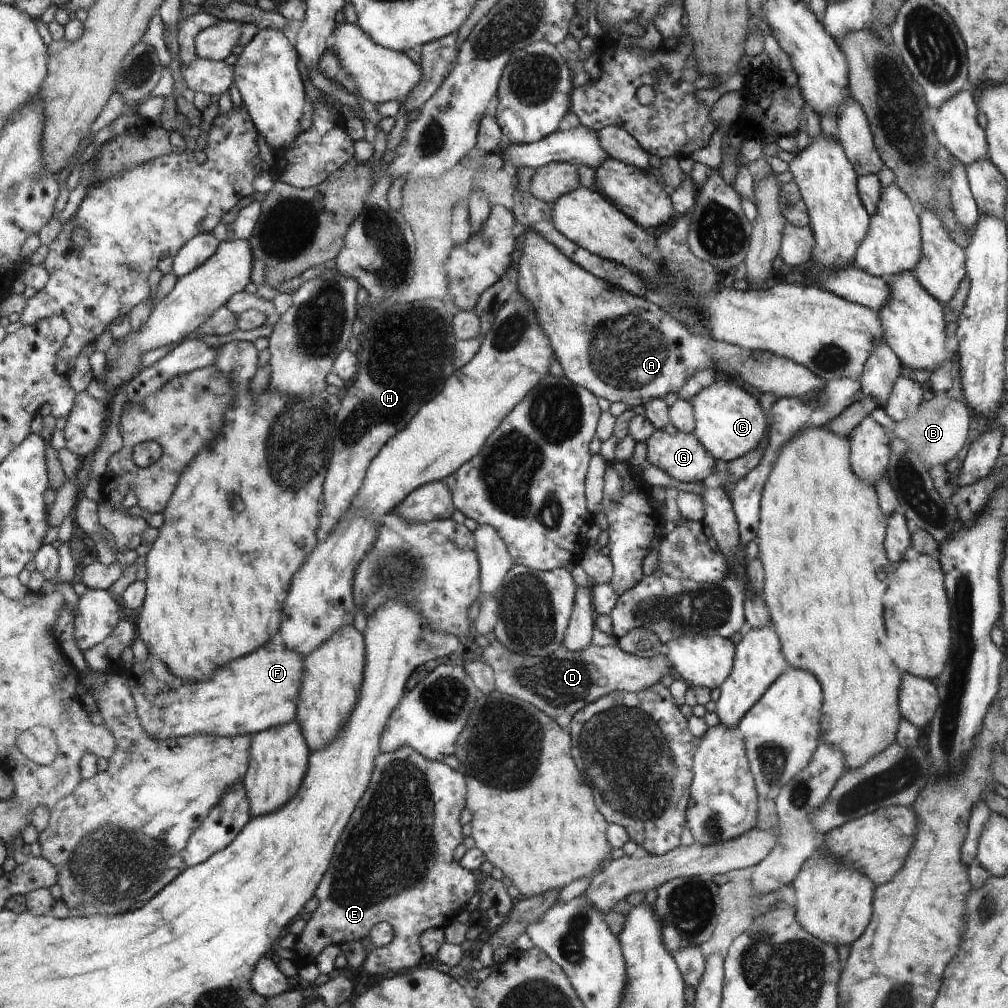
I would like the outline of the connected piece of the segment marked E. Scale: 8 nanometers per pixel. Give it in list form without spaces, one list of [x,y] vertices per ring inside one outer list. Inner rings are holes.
[[[408,746],[395,752],[380,753],[375,759],[375,768],[368,794],[364,794],[360,810],[352,814],[352,822],[348,824],[348,830],[344,830],[340,846],[336,846],[332,870],[328,870],[328,878],[319,883],[320,890],[315,891],[315,900],[319,903],[317,910],[307,916],[306,928],[292,949],[296,954],[293,963],[296,970],[309,963],[316,965],[316,959],[328,950],[328,946],[342,948],[346,942],[360,941],[380,922],[388,922],[398,938],[396,968],[392,968],[392,972],[402,973],[406,968],[414,968],[422,958],[420,936],[429,929],[444,929],[454,923],[460,908],[464,910],[476,892],[476,876],[452,858],[456,842],[458,846],[462,844],[459,819],[468,794],[464,776],[442,761],[425,758]]]

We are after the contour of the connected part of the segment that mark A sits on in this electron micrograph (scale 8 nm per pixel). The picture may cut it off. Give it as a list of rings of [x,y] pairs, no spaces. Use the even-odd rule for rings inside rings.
[[[517,227],[516,230],[516,240],[519,238],[522,245],[522,256],[517,266],[516,290],[531,306],[536,306],[538,324],[550,339],[550,346],[565,378],[596,397],[605,398],[611,403],[622,402],[628,408],[639,410],[649,401],[662,399],[670,392],[678,392],[696,372],[708,368],[720,370],[720,373],[730,378],[740,377],[760,393],[771,393],[777,398],[793,397],[811,401],[826,389],[824,380],[792,359],[768,352],[750,352],[744,347],[716,341],[714,338],[704,339],[699,335],[692,335],[688,328],[672,319],[655,303],[639,298],[638,295],[627,294],[571,262],[558,247],[532,228],[526,230]]]

